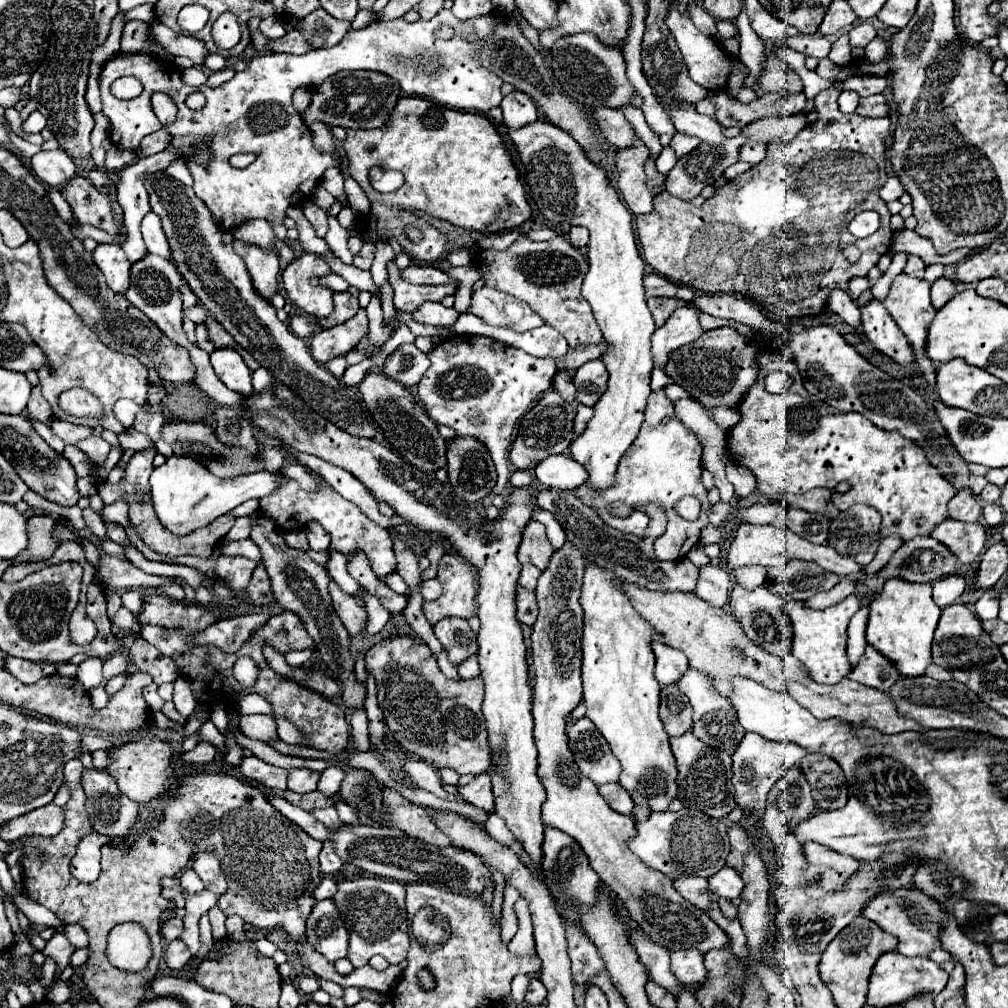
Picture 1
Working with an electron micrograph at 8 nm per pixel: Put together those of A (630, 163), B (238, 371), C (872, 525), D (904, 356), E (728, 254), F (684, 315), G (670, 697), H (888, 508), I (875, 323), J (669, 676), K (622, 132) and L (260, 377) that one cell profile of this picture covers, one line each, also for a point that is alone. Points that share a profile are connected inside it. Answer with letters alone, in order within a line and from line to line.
A
B
C
D I
E
F
G
H
J
K
L

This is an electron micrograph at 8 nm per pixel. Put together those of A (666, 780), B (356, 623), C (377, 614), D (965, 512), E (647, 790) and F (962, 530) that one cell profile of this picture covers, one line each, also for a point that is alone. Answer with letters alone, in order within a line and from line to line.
A E
B
C
D
F

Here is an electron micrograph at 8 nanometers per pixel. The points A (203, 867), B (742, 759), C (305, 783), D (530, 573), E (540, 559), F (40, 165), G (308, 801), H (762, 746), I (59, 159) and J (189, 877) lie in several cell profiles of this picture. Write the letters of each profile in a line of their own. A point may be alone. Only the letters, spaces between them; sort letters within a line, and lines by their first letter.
A
B H
C
D
E
F I
G
J

